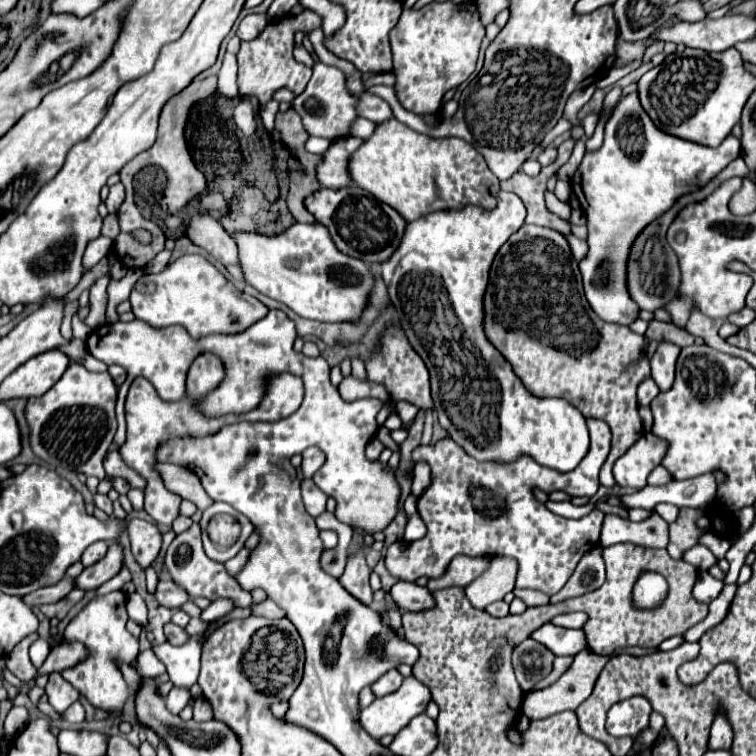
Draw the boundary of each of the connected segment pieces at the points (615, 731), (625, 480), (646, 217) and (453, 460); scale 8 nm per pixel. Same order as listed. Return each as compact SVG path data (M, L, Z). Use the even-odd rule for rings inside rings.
M642 696L622 700L608 710L606 730L612 736L630 736L636 740L642 734L642 730L650 726L648 722L650 712L652 712L652 706Z
M644 433L642 438L630 446L630 450L620 456L614 464L614 478L618 486L632 486L636 490L646 486L648 474L662 462L666 442L654 438L652 433Z
M636 92L624 96L618 102L612 118L606 124L604 144L594 152L586 152L582 164L578 166L580 182L572 182L572 192L576 194L580 206L586 214L586 220L588 220L586 222L586 226L588 226L588 240L586 240L588 254L580 260L584 296L586 296L588 304L592 306L592 310L602 320L612 322L612 324L624 324L624 326L630 326L634 320L638 320L640 308L630 298L628 284L626 284L626 264L628 264L628 256L630 256L630 248L632 248L634 240L650 222L654 222L664 212L668 212L680 196L692 192L694 188L698 188L702 184L708 184L714 176L718 176L738 156L740 156L740 140L734 138L732 134L726 136L724 142L716 148L696 146L694 142L686 142L682 138L674 138L670 134L660 132L650 122L646 112L642 110Z
M588 418L588 430L590 430L590 450L584 456L584 460L578 464L578 468L572 470L570 474L554 474L554 470L546 470L544 466L530 462L530 458L518 458L518 462L512 462L510 466L494 466L494 462L478 462L478 460L470 458L462 448L458 448L456 442L450 442L450 438L444 438L434 446L426 446L426 448L418 446L412 452L414 462L424 458L424 460L428 460L428 464L432 468L432 482L418 500L418 514L426 522L428 534L422 540L410 542L406 550L402 550L400 544L388 546L384 562L386 562L386 568L390 570L390 574L400 580L414 582L420 576L438 578L446 570L450 560L460 554L472 556L472 558L476 558L476 556L512 556L518 560L516 588L534 588L548 596L556 594L564 586L564 582L570 578L570 574L574 572L580 558L588 550L598 546L604 512L594 509L580 520L568 520L568 518L552 514L544 504L540 504L534 498L532 488L534 486L546 488L548 492L562 490L566 494L596 494L596 490L600 486L598 472L610 452L610 430L608 430L606 422L596 422L590 418Z

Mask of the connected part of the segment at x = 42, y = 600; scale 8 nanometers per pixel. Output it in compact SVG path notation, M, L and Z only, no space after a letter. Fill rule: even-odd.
M62 578L58 584L52 584L52 586L46 586L46 588L40 588L36 592L28 594L24 598L24 602L30 604L30 606L52 604L52 602L58 602L58 600L66 598L74 588L76 588L76 582L72 578Z

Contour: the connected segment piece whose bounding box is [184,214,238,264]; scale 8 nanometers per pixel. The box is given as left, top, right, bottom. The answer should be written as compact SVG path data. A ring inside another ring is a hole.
M210 214L192 216L184 234L192 240L192 244L204 248L222 264L238 264L238 248L234 246L232 236Z

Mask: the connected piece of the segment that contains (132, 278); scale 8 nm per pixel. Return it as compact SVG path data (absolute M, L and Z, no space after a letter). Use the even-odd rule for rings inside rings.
M128 270L122 280L112 280L110 282L110 286L108 286L108 308L106 308L106 320L108 322L116 322L118 320L116 306L122 300L128 300L130 290L132 290L132 286L136 284L136 280L140 276L142 276L142 270Z

